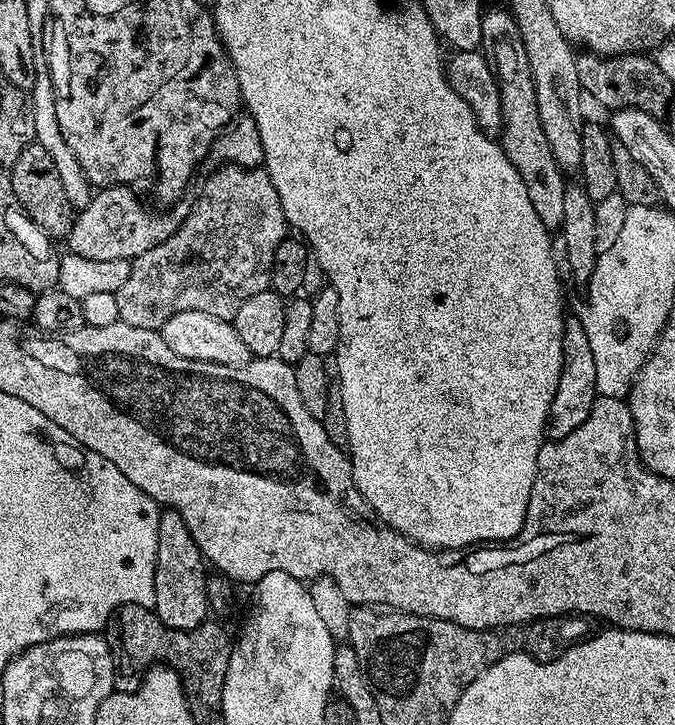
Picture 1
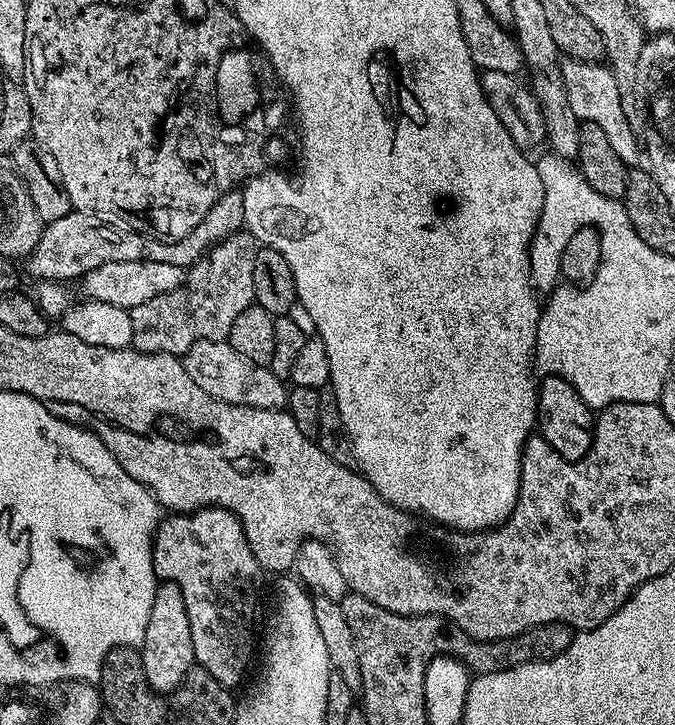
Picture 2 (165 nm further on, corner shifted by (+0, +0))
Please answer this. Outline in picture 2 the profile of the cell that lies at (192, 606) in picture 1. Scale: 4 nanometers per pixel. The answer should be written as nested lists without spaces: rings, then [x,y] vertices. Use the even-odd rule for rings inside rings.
[[[157,583],[154,606],[150,606],[150,622],[146,622],[146,638],[138,651],[146,682],[157,694],[167,694],[180,687],[196,664],[194,644],[190,642],[190,620],[186,618],[182,590],[178,590],[176,584]]]

